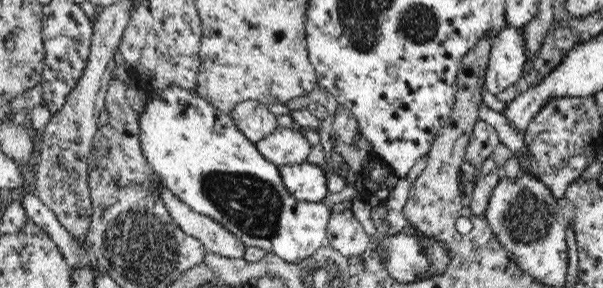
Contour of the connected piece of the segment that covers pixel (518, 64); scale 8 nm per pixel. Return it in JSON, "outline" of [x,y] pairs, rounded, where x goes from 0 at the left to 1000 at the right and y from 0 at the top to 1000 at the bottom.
{"outline":[[[837,94],[816,139],[804,236],[804,302],[824,333],[864,271],[871,222],[866,101]]]}

